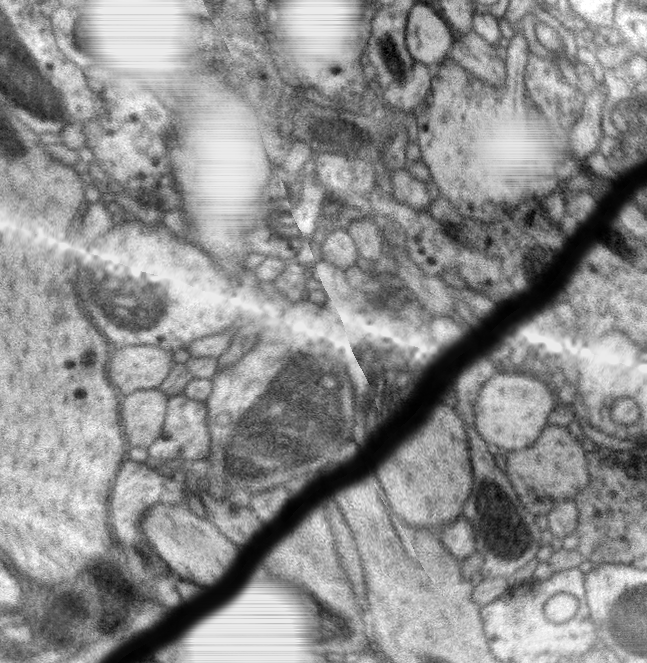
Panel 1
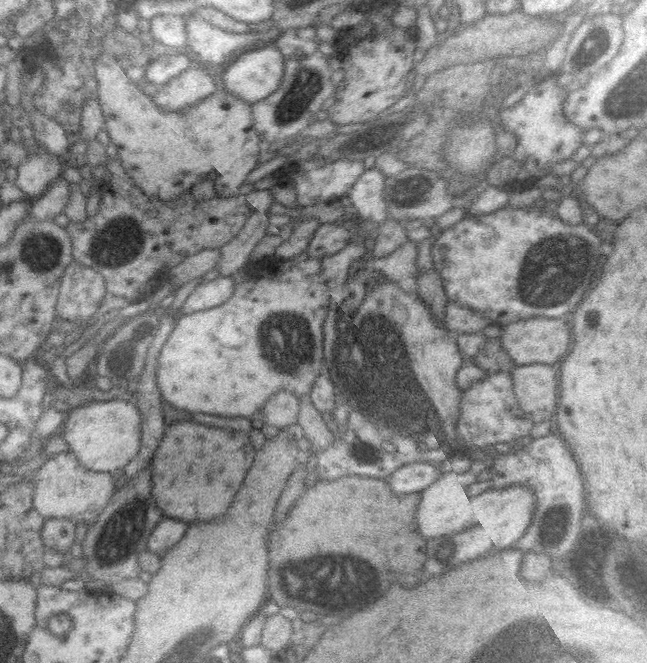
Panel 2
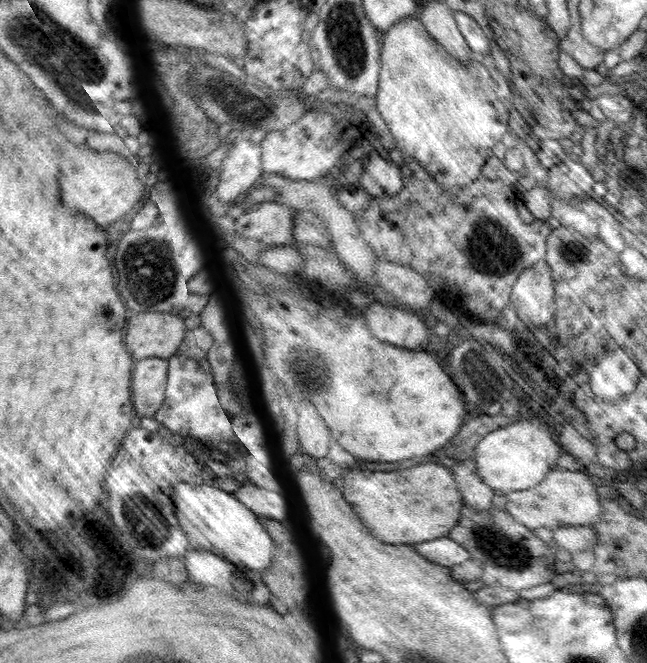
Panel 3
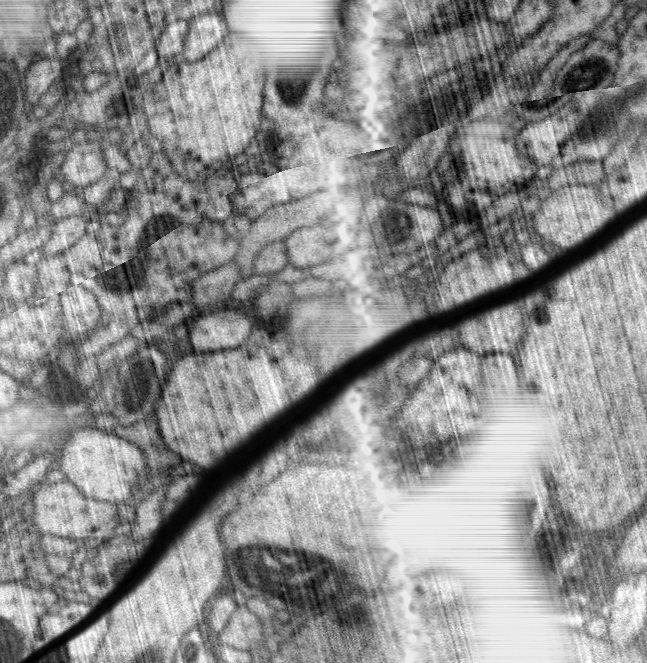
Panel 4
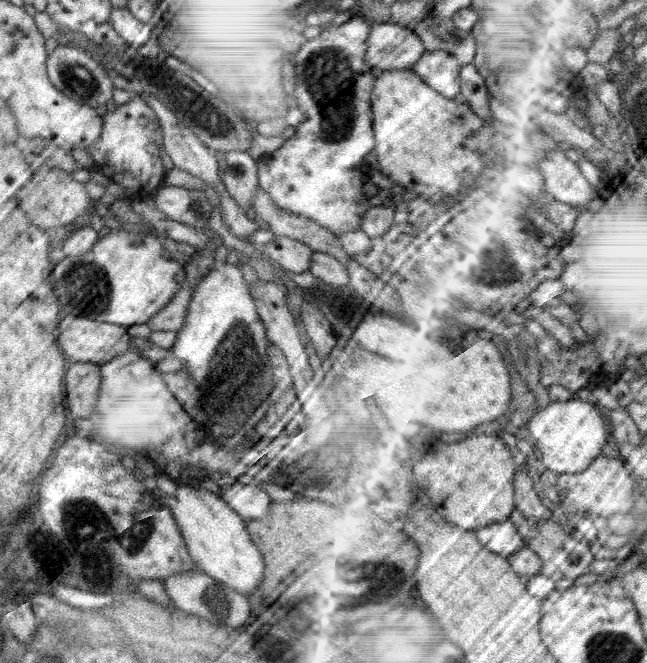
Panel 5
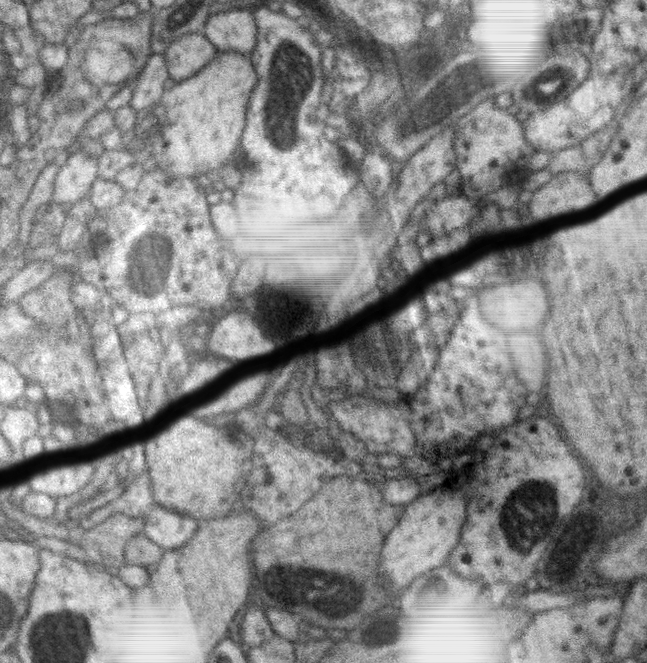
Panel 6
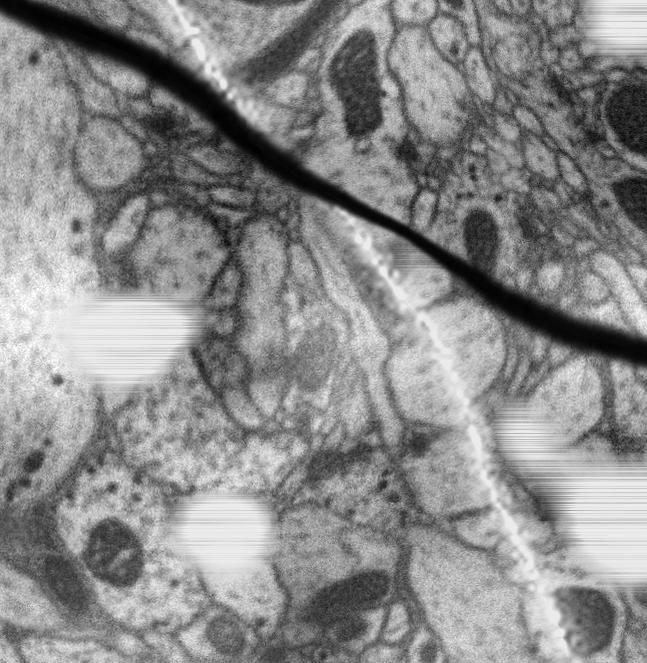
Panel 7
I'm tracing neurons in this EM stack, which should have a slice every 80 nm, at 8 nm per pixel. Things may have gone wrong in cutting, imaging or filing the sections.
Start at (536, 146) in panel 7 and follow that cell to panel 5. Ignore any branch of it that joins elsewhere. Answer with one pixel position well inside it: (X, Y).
(564, 182)

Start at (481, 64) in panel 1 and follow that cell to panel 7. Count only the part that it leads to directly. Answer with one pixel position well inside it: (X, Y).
(450, 39)

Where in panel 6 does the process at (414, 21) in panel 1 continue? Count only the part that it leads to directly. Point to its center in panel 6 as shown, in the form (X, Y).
(236, 30)

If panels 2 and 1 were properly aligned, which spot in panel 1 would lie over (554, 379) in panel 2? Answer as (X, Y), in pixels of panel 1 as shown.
(124, 408)

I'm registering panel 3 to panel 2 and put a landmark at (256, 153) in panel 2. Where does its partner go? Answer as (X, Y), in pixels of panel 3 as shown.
(378, 100)

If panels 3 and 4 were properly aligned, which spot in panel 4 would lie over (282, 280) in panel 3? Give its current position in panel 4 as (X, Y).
(303, 306)

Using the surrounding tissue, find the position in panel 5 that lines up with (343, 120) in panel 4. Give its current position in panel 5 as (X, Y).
(287, 147)

